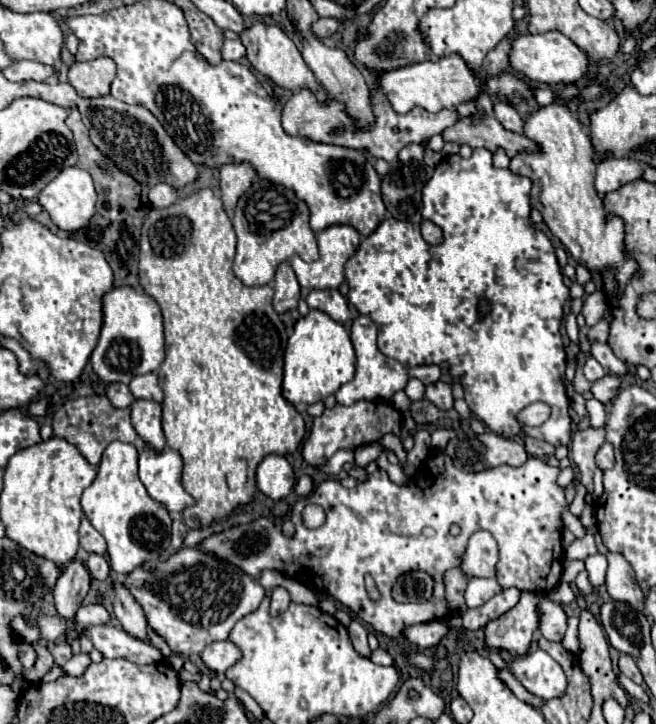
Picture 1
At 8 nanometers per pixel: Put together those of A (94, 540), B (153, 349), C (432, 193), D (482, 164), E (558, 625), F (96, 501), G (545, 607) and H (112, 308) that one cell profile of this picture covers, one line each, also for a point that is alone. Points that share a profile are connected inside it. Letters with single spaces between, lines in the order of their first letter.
A
B H
C D
E G
F

